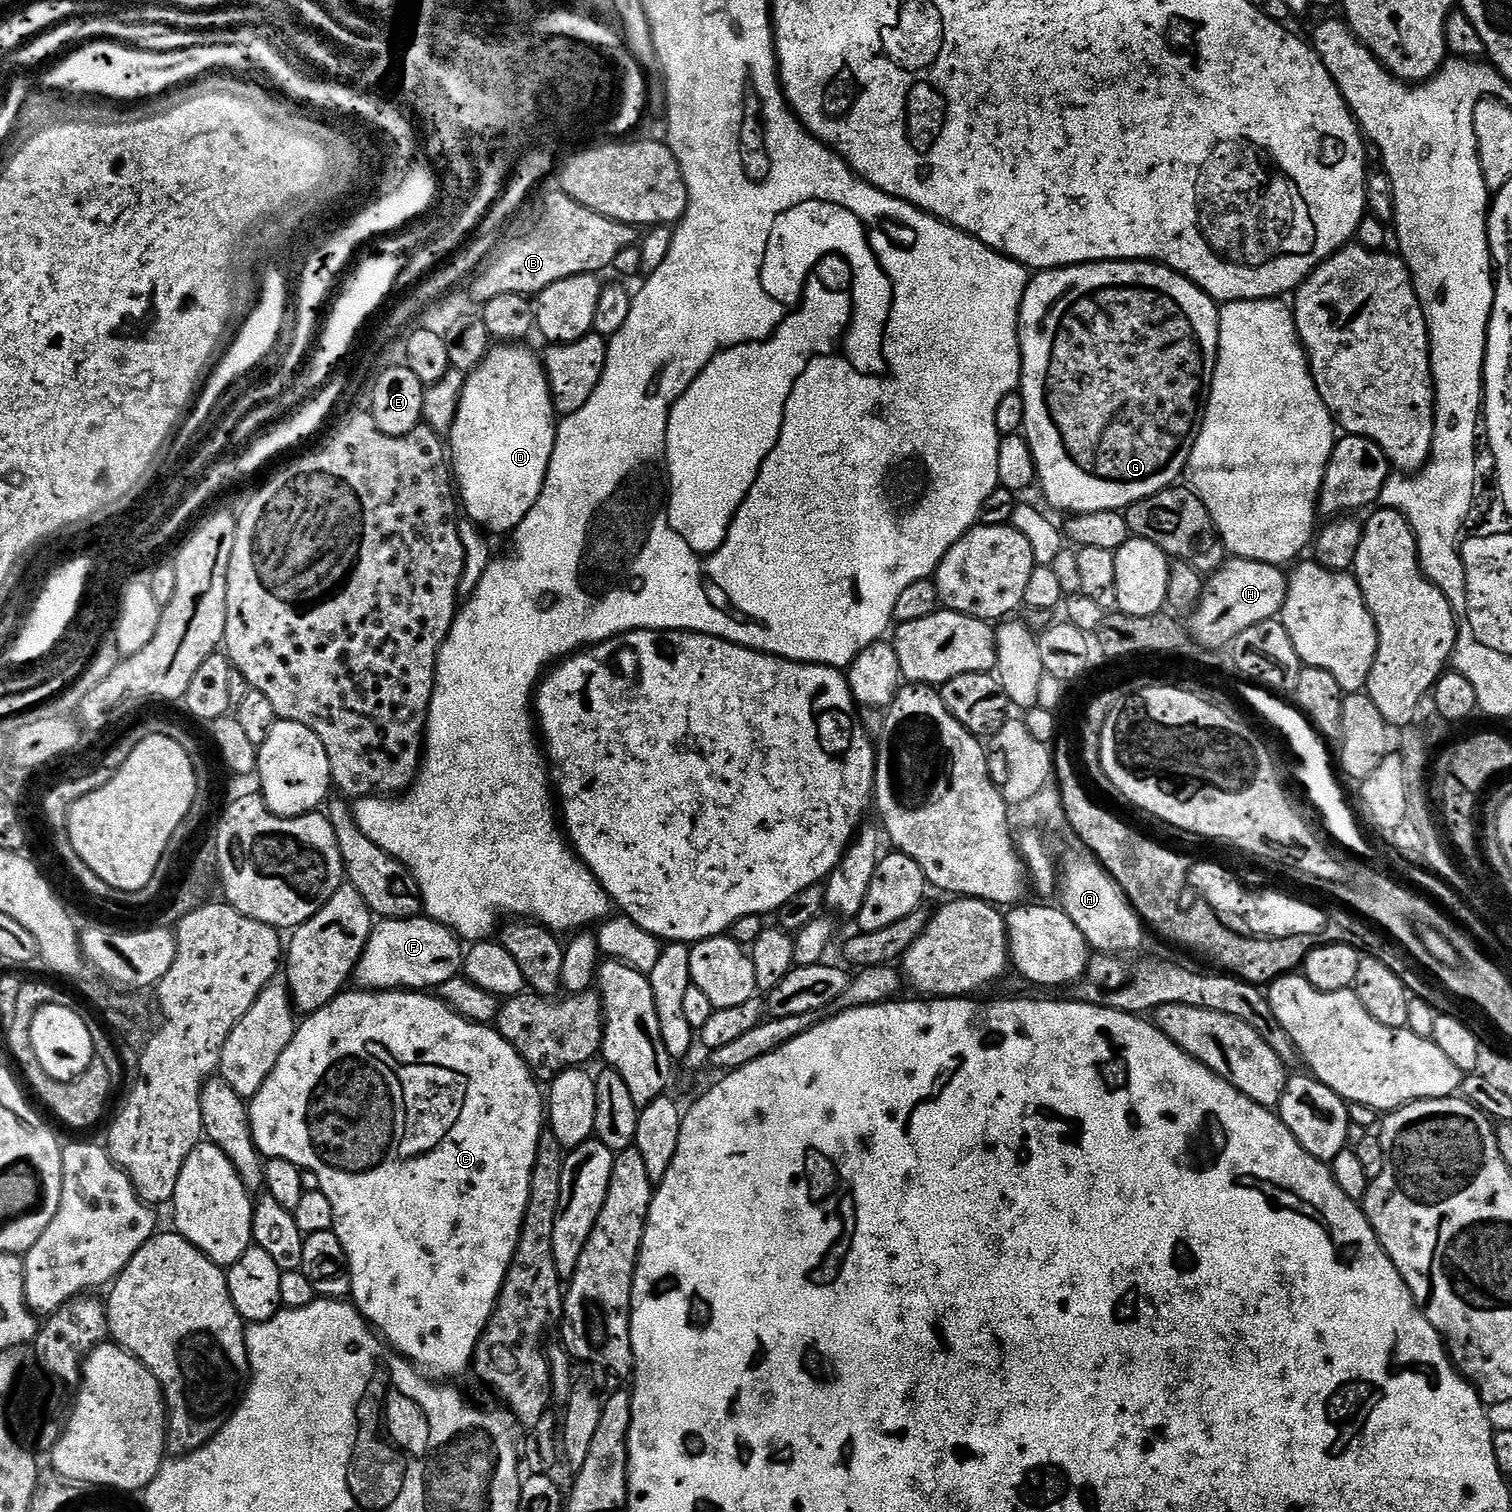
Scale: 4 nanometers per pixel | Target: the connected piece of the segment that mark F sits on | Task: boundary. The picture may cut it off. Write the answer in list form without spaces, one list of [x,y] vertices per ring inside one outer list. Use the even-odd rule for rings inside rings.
[[[421,914],[405,920],[381,919],[364,947],[354,973],[361,989],[377,992],[438,990],[442,982],[461,975],[466,948],[459,936],[436,920]]]

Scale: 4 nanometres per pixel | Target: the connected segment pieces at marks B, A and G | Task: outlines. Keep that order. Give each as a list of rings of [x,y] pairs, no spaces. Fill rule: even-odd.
[[[562,191],[544,192],[536,198],[520,209],[507,225],[498,247],[472,276],[472,296],[481,305],[502,294],[532,298],[537,292],[546,290],[546,286],[562,282],[562,278],[604,274],[607,268],[615,265],[622,250],[637,243],[638,232],[633,225],[606,218],[574,202],[574,198]]]
[[[1095,859],[1068,860],[1062,864],[1062,879],[1058,884],[1058,896],[1064,913],[1082,930],[1089,949],[1093,953],[1136,954],[1144,944],[1146,925],[1132,908],[1126,894],[1114,882],[1114,878]]]
[[[1105,260],[1094,264],[1073,264],[1071,268],[1050,268],[1040,270],[1028,281],[1028,288],[1022,298],[1020,307],[1020,357],[1022,358],[1022,370],[1020,371],[1020,387],[1018,389],[1020,397],[1026,402],[1026,418],[1022,435],[1027,440],[1030,450],[1034,454],[1036,463],[1036,479],[1038,488],[1044,491],[1044,496],[1048,499],[1049,509],[1057,508],[1063,514],[1075,514],[1077,512],[1097,512],[1098,510],[1114,510],[1119,512],[1127,510],[1134,502],[1142,498],[1150,498],[1150,494],[1158,494],[1163,488],[1171,488],[1177,483],[1176,480],[1185,475],[1188,459],[1192,453],[1194,442],[1200,433],[1200,424],[1204,420],[1204,408],[1208,405],[1208,391],[1212,388],[1212,375],[1216,369],[1216,355],[1218,354],[1218,326],[1220,325],[1220,310],[1217,301],[1211,296],[1207,296],[1193,280],[1188,280],[1181,276],[1179,272],[1164,267],[1159,262],[1137,262],[1135,260]]]

